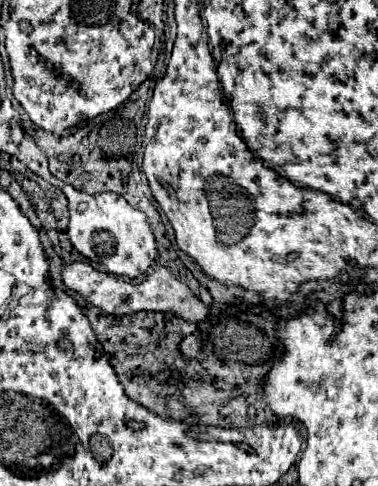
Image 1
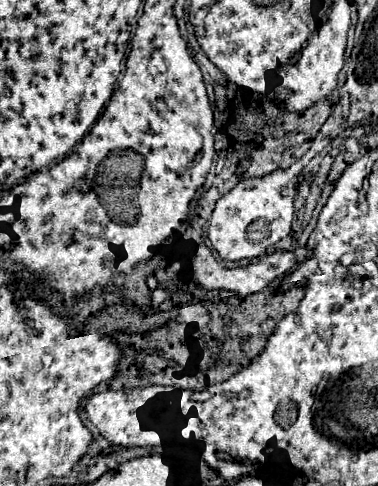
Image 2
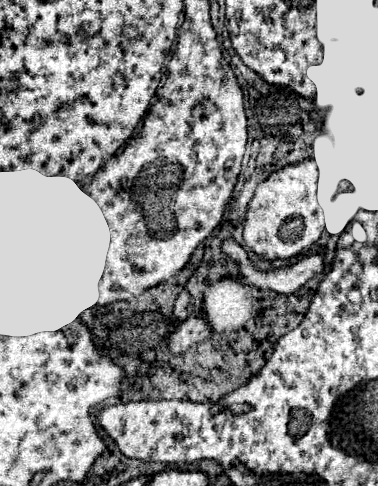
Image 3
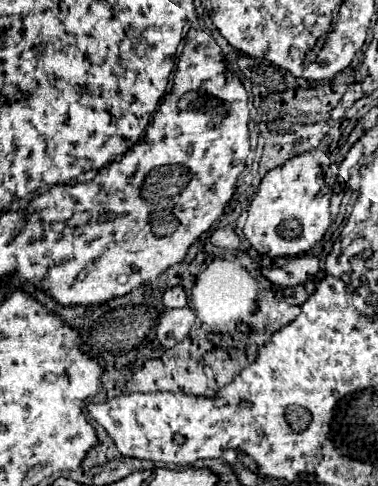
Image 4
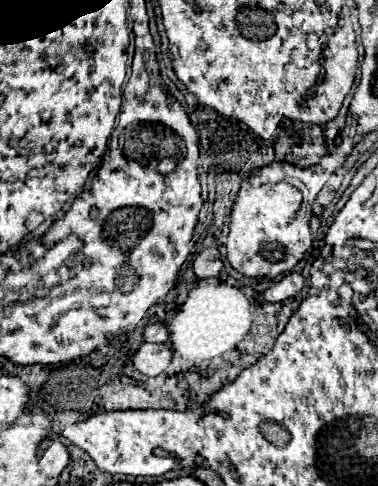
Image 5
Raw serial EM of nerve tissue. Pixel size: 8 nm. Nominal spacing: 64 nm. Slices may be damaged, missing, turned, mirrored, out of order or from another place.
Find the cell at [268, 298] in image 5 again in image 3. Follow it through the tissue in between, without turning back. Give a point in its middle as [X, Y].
[286, 281]

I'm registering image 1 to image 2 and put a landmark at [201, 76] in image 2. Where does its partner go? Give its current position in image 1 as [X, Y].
[154, 94]

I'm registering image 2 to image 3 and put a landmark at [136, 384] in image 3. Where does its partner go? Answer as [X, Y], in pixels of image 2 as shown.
[121, 367]

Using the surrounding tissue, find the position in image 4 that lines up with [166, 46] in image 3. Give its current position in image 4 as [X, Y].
[172, 52]

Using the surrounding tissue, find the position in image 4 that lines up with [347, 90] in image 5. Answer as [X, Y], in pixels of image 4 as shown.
[359, 41]

